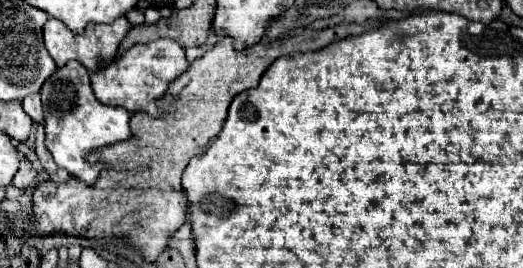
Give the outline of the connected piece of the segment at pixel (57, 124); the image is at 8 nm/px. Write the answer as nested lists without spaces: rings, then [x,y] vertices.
[[[70,61],[68,65],[56,69],[50,79],[42,87],[42,105],[46,117],[46,147],[52,153],[58,167],[64,167],[72,177],[82,179],[84,183],[92,185],[98,179],[102,169],[100,163],[90,165],[86,163],[86,155],[94,149],[114,145],[118,141],[126,141],[130,137],[130,113],[124,107],[110,107],[102,105],[90,87],[88,69],[78,63]]]

